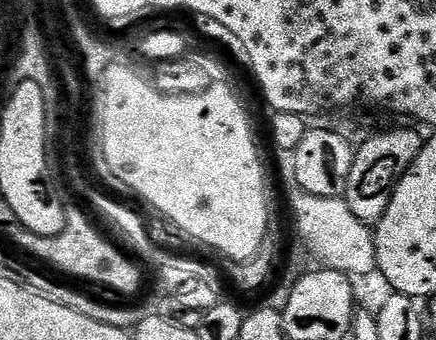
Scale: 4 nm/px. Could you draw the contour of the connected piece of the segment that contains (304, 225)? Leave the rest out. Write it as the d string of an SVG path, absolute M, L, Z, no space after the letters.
M295 191L292 210L298 232L309 252L321 267L335 272L347 272L350 276L370 274L377 269L376 241L373 229L354 217L343 197L318 198L317 195Z

